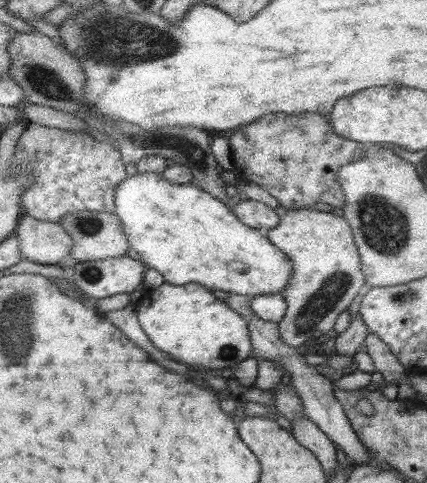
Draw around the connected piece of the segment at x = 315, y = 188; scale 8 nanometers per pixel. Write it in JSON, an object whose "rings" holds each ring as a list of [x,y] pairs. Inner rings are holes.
{"rings":[[[283,112],[270,113],[261,116],[253,123],[237,128],[229,140],[236,177],[244,182],[258,184],[278,200],[280,207],[286,209],[308,209],[317,202],[326,202],[333,208],[342,208],[345,205],[345,196],[337,181],[338,169],[368,156],[372,151],[370,145],[338,136],[333,131],[327,116],[315,112],[294,115]]]}

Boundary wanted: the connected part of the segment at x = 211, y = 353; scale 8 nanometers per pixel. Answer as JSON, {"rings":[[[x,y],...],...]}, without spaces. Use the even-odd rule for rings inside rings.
{"rings":[[[164,281],[157,288],[147,289],[137,303],[136,312],[139,324],[152,344],[178,362],[223,370],[252,356],[246,320],[224,300],[216,299],[211,289],[197,283],[180,286]]]}

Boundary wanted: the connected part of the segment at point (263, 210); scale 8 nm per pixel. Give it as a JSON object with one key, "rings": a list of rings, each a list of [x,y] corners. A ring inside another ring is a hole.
{"rings":[[[253,199],[233,204],[231,211],[242,224],[263,232],[278,226],[279,223],[279,214],[274,208]]]}

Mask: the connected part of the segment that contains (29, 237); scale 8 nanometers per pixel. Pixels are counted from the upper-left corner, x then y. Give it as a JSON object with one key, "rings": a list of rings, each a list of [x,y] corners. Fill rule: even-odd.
{"rings":[[[24,212],[19,216],[14,235],[20,239],[20,250],[25,258],[41,265],[58,266],[62,258],[71,254],[73,247],[70,235],[58,223],[41,221]]]}

